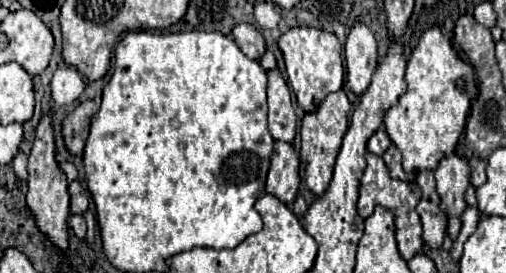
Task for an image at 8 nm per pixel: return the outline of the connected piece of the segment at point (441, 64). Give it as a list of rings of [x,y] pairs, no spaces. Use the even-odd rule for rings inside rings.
[[[437,27],[427,29],[413,49],[407,71],[407,91],[385,113],[385,129],[389,139],[403,155],[407,173],[433,171],[439,161],[451,155],[465,129],[471,101],[477,97],[473,67],[457,57],[449,39]]]

